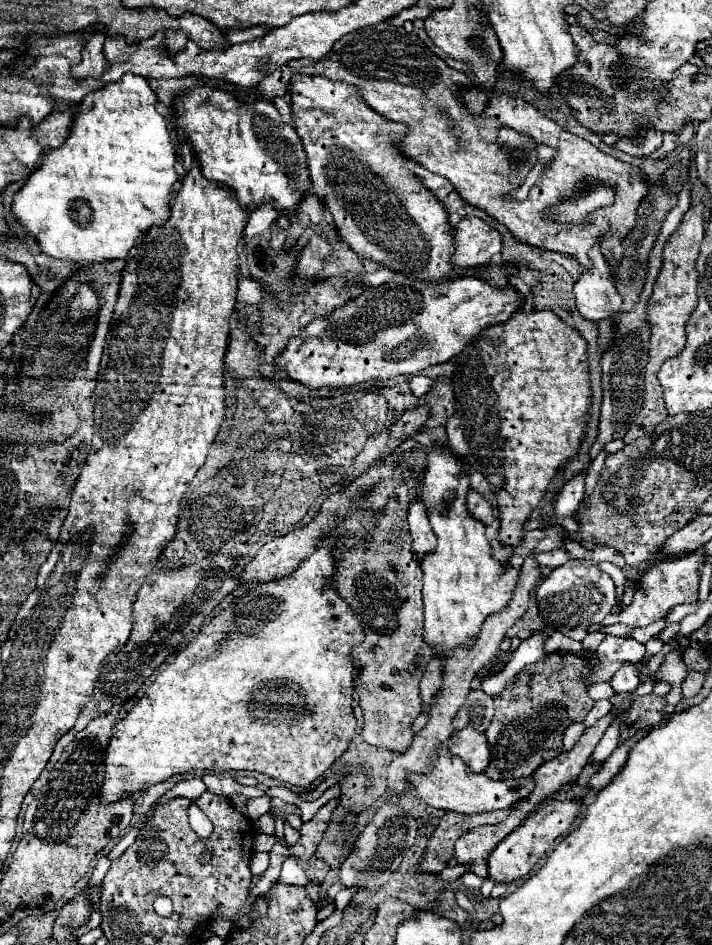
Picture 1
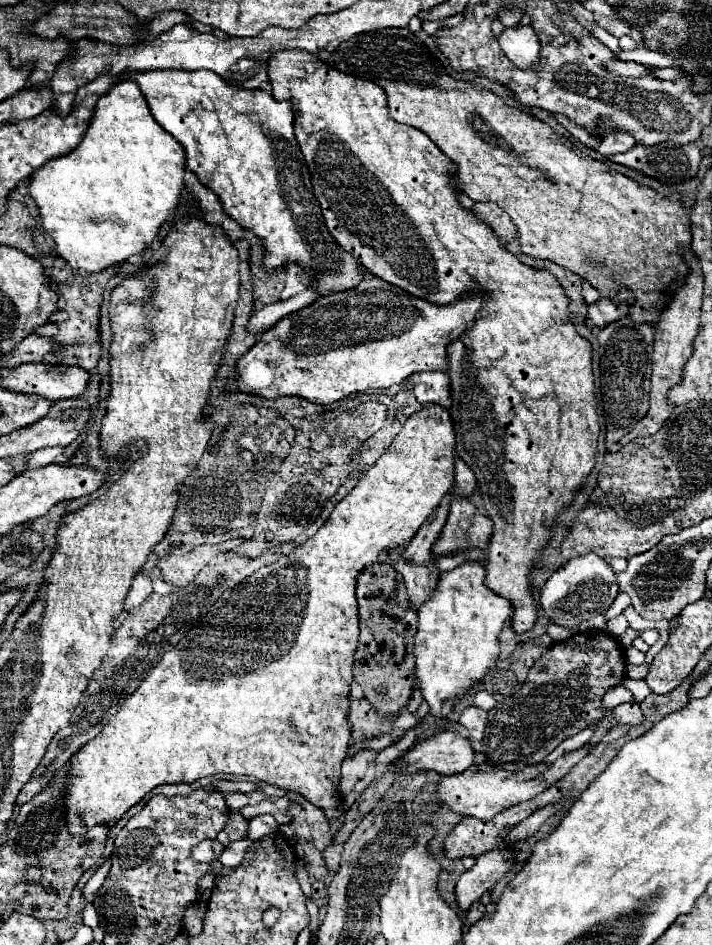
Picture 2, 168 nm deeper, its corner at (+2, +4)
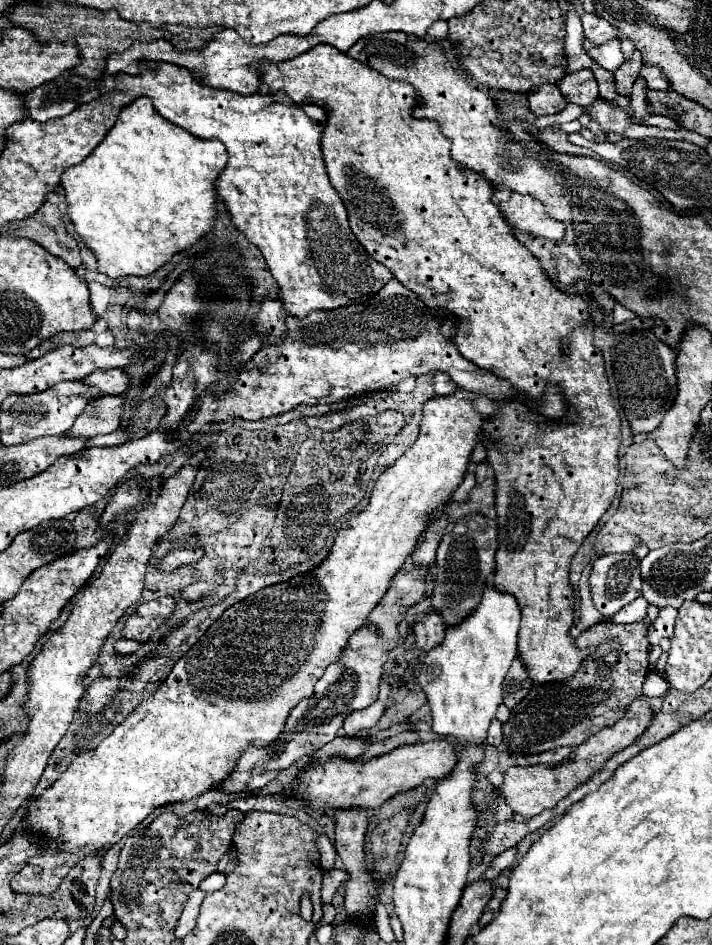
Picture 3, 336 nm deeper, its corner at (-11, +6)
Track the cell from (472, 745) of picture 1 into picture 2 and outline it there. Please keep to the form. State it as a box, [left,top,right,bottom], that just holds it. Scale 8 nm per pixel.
[397,731,475,775]

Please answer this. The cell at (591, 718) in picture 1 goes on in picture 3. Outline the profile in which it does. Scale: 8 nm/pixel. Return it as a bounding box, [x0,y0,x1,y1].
[526,749,572,765]

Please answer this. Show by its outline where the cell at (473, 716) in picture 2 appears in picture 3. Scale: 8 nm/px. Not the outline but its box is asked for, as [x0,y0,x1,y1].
[486,719,502,745]

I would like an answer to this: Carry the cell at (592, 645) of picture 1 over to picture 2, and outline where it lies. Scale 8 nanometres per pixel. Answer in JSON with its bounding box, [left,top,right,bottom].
[605,615,629,637]

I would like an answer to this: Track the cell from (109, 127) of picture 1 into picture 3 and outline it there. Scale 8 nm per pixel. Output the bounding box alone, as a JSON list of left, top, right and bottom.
[62,97,228,279]

